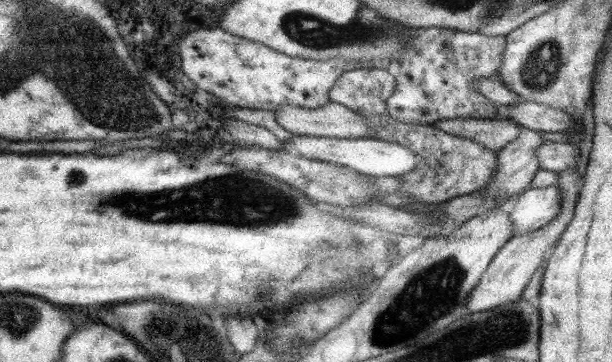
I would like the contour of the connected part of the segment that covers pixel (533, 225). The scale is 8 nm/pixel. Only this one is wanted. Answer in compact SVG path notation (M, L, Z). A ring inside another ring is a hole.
M557 185L525 189L510 213L514 237L533 233L552 222L561 213L563 204L563 195Z

